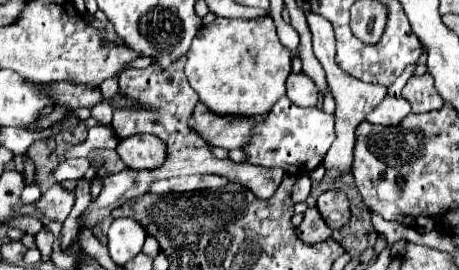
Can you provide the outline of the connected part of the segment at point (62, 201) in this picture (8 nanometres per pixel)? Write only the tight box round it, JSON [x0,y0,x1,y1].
[37,184,75,222]

